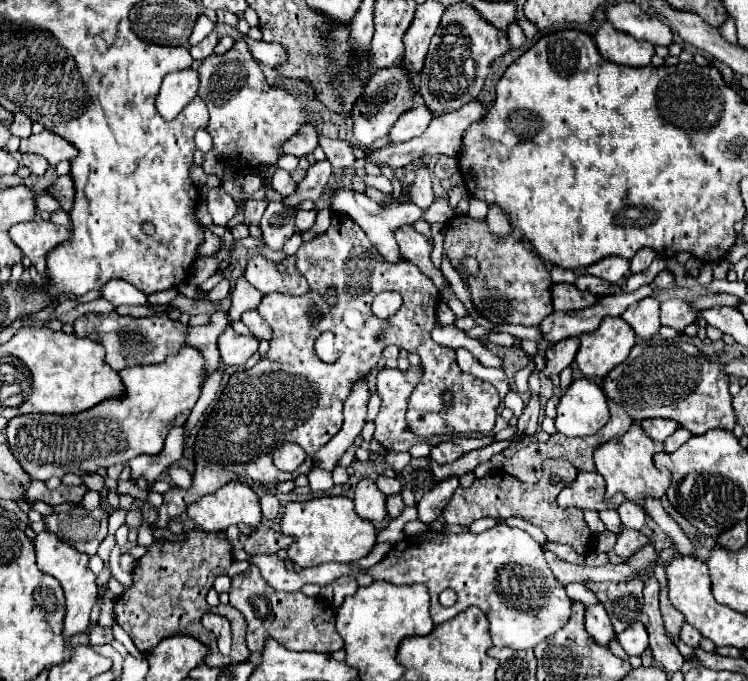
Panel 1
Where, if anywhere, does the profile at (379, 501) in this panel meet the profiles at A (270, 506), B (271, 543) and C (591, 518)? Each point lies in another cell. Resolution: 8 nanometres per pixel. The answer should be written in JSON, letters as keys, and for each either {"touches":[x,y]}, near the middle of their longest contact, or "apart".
{"A":"apart","B":"apart","C":"apart"}

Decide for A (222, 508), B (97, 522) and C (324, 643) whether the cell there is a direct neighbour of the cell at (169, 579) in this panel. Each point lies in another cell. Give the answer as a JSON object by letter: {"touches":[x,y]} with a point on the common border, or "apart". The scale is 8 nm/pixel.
{"A":{"touches":[209,531]},"B":"apart","C":{"touches":[246,625]}}

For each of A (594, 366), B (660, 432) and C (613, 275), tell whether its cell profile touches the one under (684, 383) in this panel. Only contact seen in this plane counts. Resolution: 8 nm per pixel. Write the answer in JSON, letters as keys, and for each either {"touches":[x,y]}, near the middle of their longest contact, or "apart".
{"A":{"touches":[618,364]},"B":{"touches":[661,418]},"C":"apart"}

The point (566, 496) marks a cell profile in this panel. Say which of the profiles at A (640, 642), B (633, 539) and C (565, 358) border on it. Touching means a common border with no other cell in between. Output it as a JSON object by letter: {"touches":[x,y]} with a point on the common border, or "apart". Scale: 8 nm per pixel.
{"A":"apart","B":"apart","C":"apart"}

